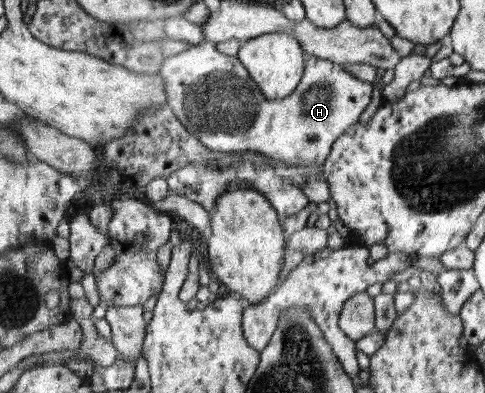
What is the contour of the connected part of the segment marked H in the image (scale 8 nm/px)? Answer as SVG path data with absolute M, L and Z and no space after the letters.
M203 41L197 45L192 45L189 49L167 57L166 61L161 67L160 76L166 88L166 103L169 104L174 113L179 117L179 121L192 133L195 137L198 137L203 145L207 146L207 149L215 150L218 152L256 152L269 156L274 160L287 162L287 165L292 166L321 166L330 155L335 141L340 139L340 136L344 135L347 129L351 128L351 125L358 123L359 115L365 111L365 107L371 103L371 93L373 93L373 83L367 83L361 81L358 77L355 77L351 72L348 72L341 64L330 62L329 60L311 56L305 66L305 75L302 76L301 83L289 96L283 99L269 101L267 97L261 95L261 90L257 87L251 87L251 79L249 79L249 85L245 87L245 77L241 77L241 73L245 73L248 69L242 64L237 56L223 55L219 53L217 55L217 49L212 41Z

